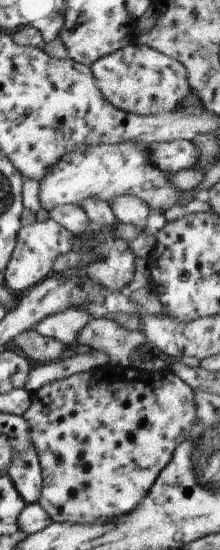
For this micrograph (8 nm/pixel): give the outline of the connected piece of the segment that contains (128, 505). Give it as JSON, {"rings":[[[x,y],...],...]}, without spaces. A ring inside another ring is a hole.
{"rings":[[[107,365],[93,369],[93,371],[76,373],[71,377],[55,381],[55,383],[47,383],[37,391],[28,392],[31,395],[31,405],[22,416],[27,421],[29,439],[31,439],[33,447],[35,447],[35,453],[39,457],[42,469],[41,497],[39,497],[38,504],[49,513],[49,517],[53,519],[53,522],[58,523],[81,524],[95,523],[95,521],[113,521],[113,519],[119,519],[126,512],[135,509],[147,497],[147,493],[153,487],[153,483],[155,483],[159,473],[165,469],[166,465],[169,465],[177,445],[181,445],[191,435],[191,427],[197,423],[194,390],[169,369],[154,372],[139,369],[125,370],[121,367]]]}

